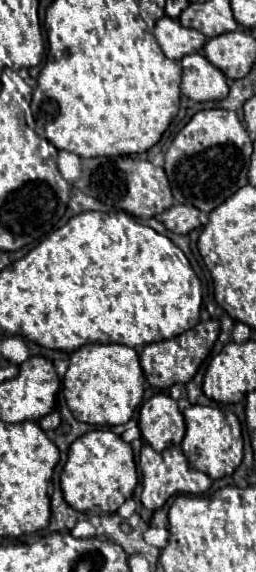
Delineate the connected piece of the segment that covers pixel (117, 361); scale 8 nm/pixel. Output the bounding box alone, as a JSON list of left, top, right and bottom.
[64,343,144,425]

